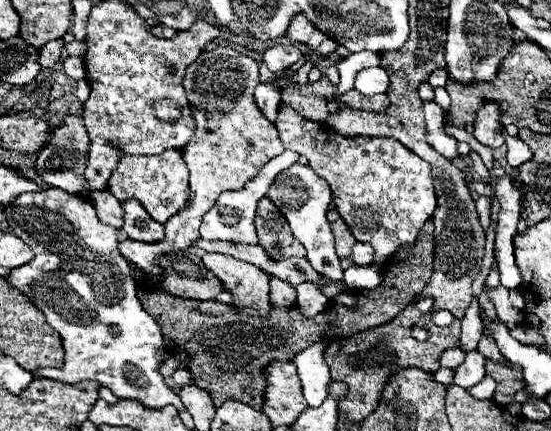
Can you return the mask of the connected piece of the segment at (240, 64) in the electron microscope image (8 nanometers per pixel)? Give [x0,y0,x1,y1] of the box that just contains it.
[119,46,285,278]

